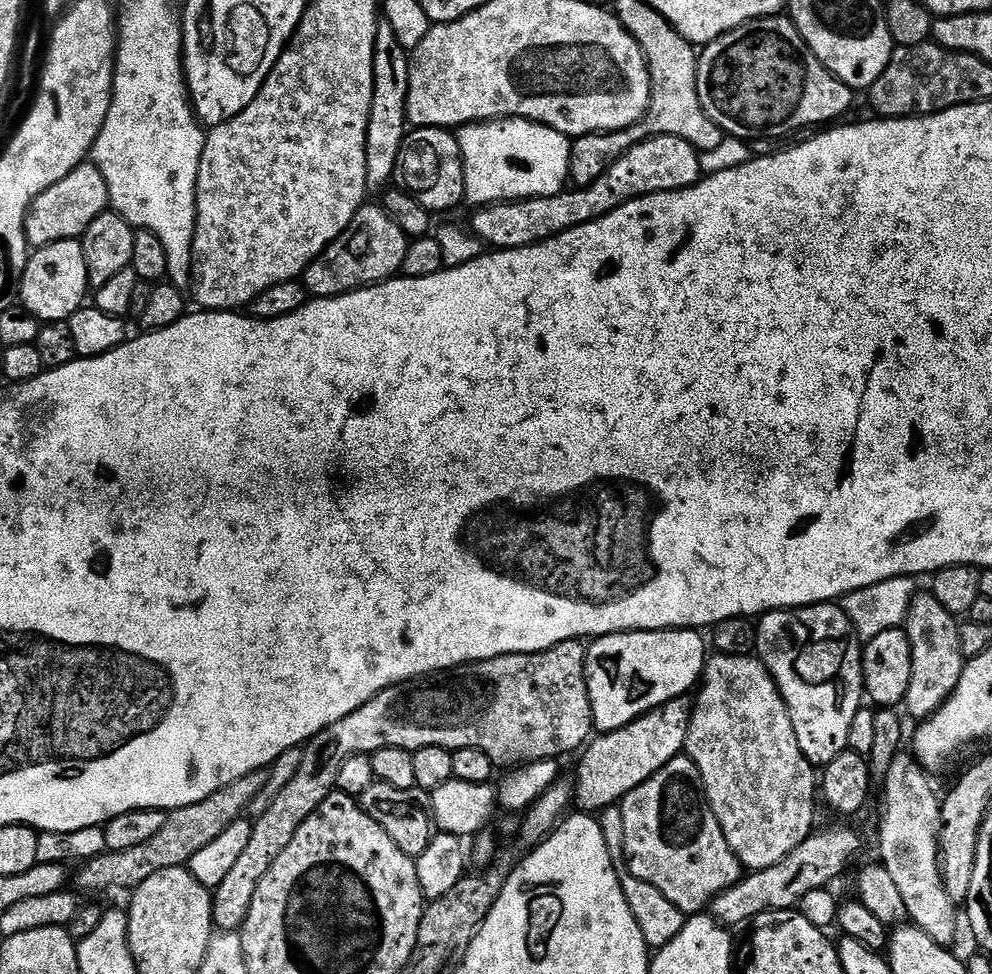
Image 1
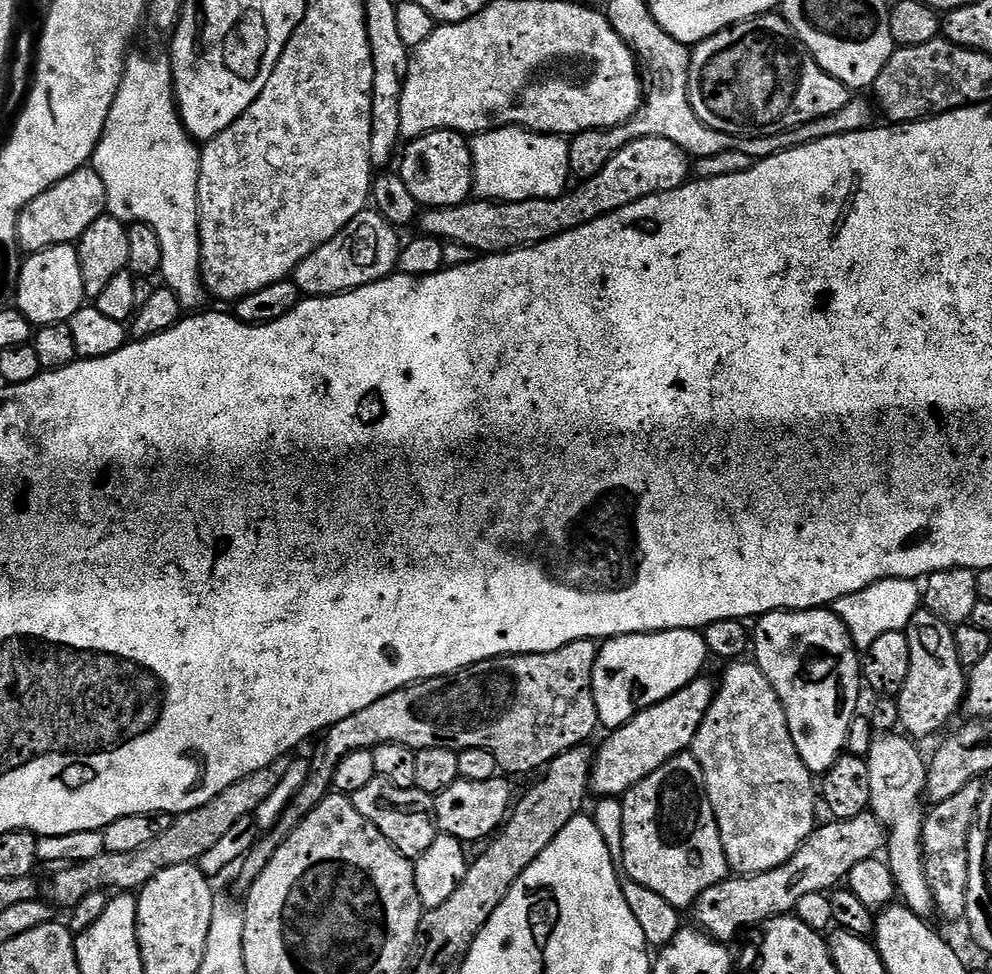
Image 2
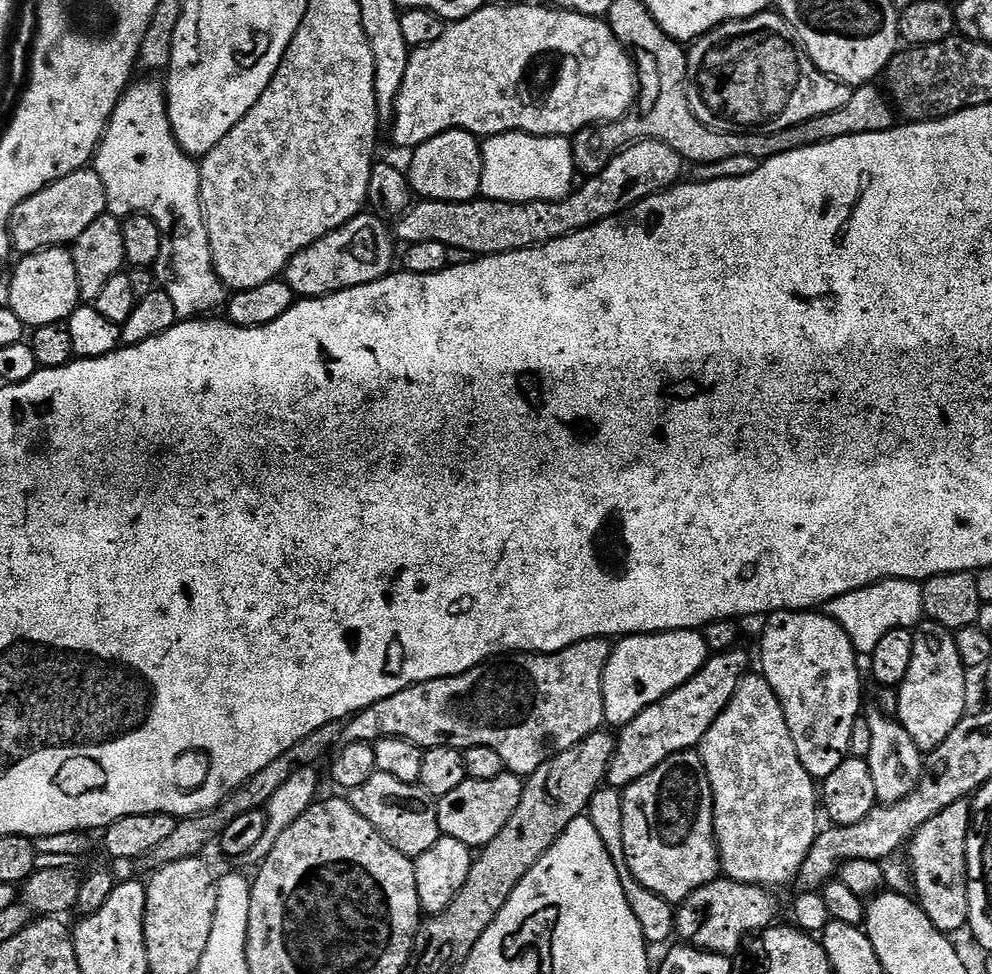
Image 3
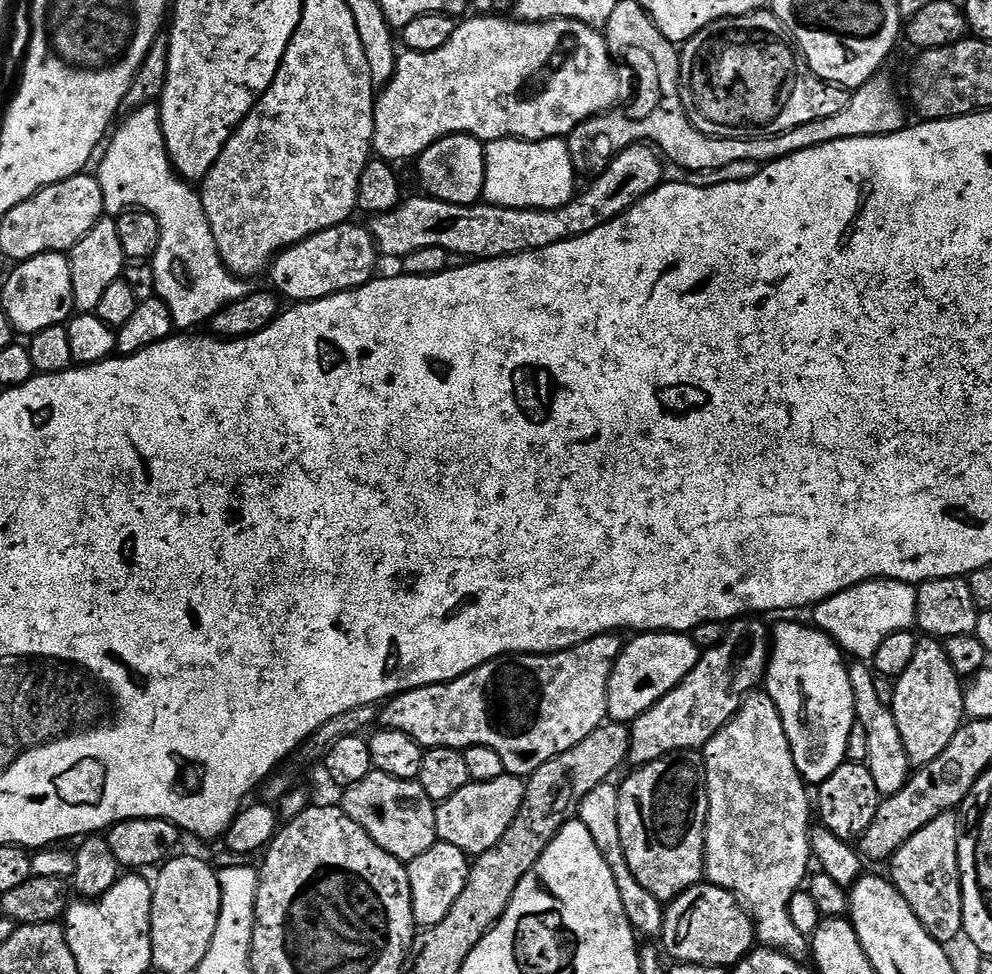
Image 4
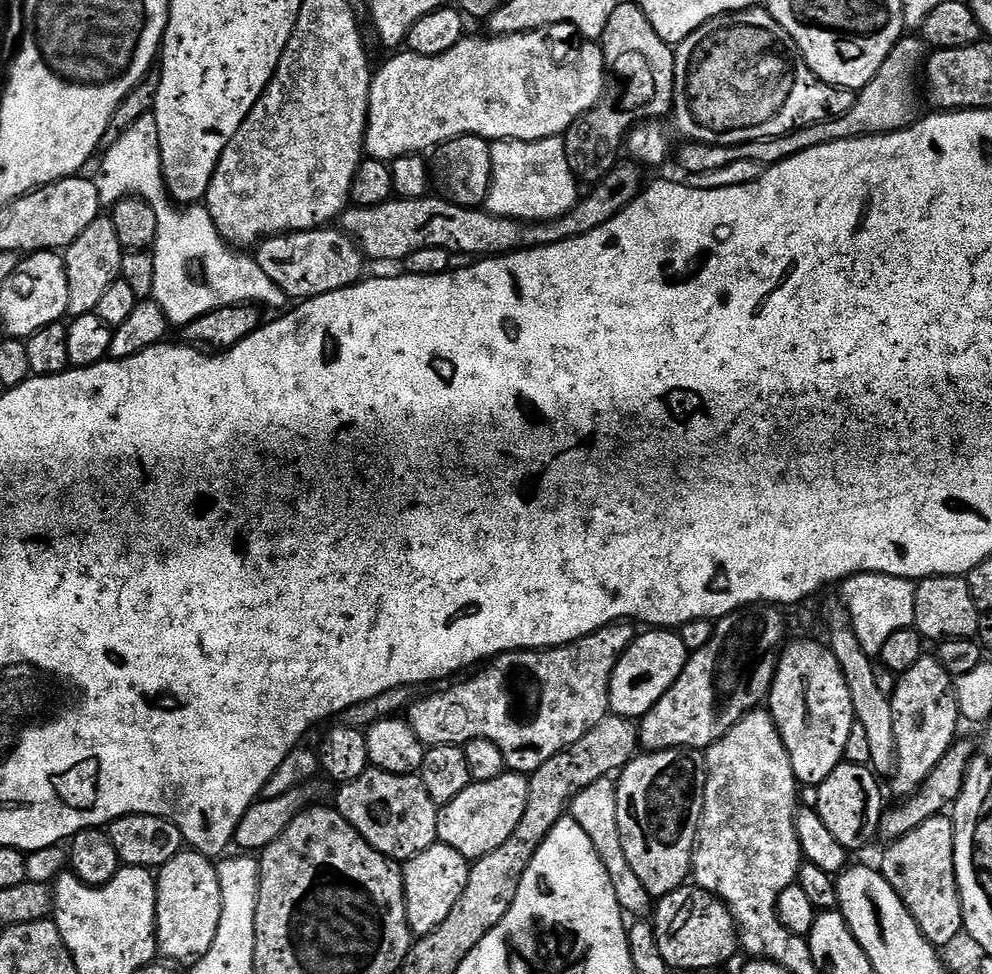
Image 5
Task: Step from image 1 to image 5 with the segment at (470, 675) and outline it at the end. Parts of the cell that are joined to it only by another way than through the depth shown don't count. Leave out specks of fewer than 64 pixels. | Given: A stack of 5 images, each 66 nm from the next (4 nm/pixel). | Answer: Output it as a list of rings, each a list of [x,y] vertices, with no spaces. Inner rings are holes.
[[[617,622],[608,624],[589,636],[583,636],[572,644],[564,644],[561,648],[503,652],[491,662],[485,663],[477,676],[472,676],[445,692],[432,692],[421,700],[413,699],[406,709],[408,725],[426,746],[463,746],[472,740],[489,740],[498,746],[498,750],[502,750],[507,771],[531,774],[538,770],[538,766],[542,766],[542,762],[550,762],[554,754],[578,742],[578,738],[582,738],[590,726],[602,722],[602,718],[609,715],[608,691],[614,666],[624,651],[635,642],[637,635],[635,623]]]

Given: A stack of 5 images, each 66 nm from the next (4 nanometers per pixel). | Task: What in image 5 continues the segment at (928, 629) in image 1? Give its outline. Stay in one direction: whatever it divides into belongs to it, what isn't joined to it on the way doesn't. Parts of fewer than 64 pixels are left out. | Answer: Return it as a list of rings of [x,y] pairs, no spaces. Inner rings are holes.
[[[932,654],[921,656],[918,662],[914,662],[914,666],[910,666],[910,670],[899,673],[896,689],[890,699],[894,710],[896,743],[892,788],[897,792],[897,797],[907,798],[952,749],[958,739],[956,727],[962,724],[962,717],[956,701],[954,678],[946,674],[942,662],[938,662]]]

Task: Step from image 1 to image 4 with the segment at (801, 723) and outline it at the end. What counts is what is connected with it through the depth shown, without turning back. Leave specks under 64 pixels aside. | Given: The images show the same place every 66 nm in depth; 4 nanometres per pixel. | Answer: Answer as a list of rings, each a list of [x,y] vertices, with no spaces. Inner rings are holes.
[[[788,620],[785,624],[771,629],[766,691],[774,706],[778,706],[778,714],[782,718],[782,726],[790,742],[790,750],[794,754],[794,766],[798,766],[798,774],[809,786],[826,782],[826,778],[830,778],[830,774],[834,774],[834,770],[838,770],[838,766],[848,760],[850,730],[857,723],[854,690],[850,686],[848,673],[849,665],[844,664],[844,660],[846,661],[846,656],[840,645],[811,623],[795,624],[794,621]]]

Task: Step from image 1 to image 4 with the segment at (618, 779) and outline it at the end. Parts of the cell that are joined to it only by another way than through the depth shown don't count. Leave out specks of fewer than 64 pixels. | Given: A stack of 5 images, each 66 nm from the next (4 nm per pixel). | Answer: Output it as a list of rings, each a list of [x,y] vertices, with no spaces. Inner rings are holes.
[[[737,618],[712,648],[703,649],[699,662],[674,690],[655,706],[631,721],[628,760],[633,765],[649,764],[663,756],[703,749],[704,745],[732,721],[732,715],[749,692],[759,689],[768,670],[770,628],[760,618]]]

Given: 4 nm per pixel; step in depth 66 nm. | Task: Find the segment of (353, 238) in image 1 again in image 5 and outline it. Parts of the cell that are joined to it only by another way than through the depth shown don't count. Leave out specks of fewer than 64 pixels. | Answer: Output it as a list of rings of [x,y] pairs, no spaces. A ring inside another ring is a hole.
[[[336,226],[314,228],[311,232],[265,236],[255,245],[254,259],[258,266],[262,266],[266,278],[281,288],[285,297],[292,302],[313,300],[322,294],[348,288],[365,275],[366,265],[366,257],[355,240]]]

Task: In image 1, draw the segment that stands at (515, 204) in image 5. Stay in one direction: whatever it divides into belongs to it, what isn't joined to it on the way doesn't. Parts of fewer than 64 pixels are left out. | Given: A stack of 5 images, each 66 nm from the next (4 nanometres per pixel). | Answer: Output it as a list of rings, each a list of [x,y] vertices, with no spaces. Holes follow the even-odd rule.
[[[515,118],[466,124],[459,129],[458,139],[464,159],[464,195],[469,205],[487,206],[526,200],[530,193],[553,196],[565,191],[569,183],[572,140],[545,124]],[[528,132],[532,132],[532,136]],[[531,160],[532,177],[528,180],[528,163]]]

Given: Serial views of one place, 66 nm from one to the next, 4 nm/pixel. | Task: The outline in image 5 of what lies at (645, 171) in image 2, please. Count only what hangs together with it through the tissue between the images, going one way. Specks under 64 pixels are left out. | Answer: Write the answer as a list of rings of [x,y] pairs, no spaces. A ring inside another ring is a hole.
[[[636,162],[617,163],[604,179],[591,189],[588,197],[577,199],[576,205],[557,220],[525,222],[494,216],[480,208],[463,208],[443,198],[436,200],[393,198],[373,208],[349,207],[343,213],[343,231],[355,240],[369,261],[403,260],[414,250],[441,248],[449,254],[461,252],[475,258],[487,258],[507,254],[522,248],[541,248],[569,240],[582,234],[590,234],[598,226],[610,222],[635,196],[642,191],[640,167]]]

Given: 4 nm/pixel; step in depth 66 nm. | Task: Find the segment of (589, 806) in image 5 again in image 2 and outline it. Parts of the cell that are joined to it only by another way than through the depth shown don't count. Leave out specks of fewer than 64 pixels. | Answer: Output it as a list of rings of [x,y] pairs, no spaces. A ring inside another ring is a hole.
[[[605,796],[597,799],[595,802],[597,804],[596,812],[594,811],[594,819],[598,826],[598,831],[601,832],[602,838],[606,841],[606,850],[610,850],[610,862],[614,862],[614,870],[618,874],[618,882],[622,886],[622,894],[626,894],[626,906],[630,906],[638,926],[642,926],[642,934],[649,946],[656,950],[664,948],[680,933],[682,927],[682,921],[680,921],[680,916],[682,916],[681,909],[675,908],[670,902],[666,902],[666,898],[654,894],[654,890],[634,882],[634,878],[630,878],[630,874],[626,874],[624,847],[622,846],[623,799]]]

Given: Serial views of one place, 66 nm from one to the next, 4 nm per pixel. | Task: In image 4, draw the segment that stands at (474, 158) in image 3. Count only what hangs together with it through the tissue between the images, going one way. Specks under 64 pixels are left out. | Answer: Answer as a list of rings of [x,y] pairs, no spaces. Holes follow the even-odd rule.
[[[456,132],[453,136],[443,136],[433,142],[415,161],[416,176],[425,193],[433,200],[450,202],[458,206],[481,203],[486,182],[485,141],[476,136],[467,136],[465,132]]]

